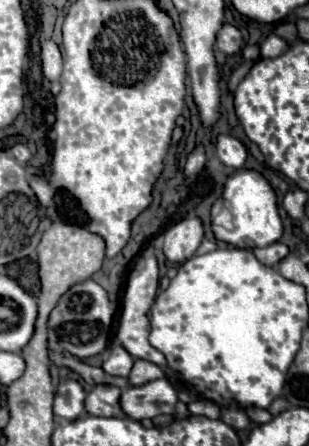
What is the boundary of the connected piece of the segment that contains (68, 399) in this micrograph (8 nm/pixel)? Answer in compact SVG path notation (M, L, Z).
M66 380L58 386L54 398L54 414L66 420L76 420L84 412L86 392L76 380Z

